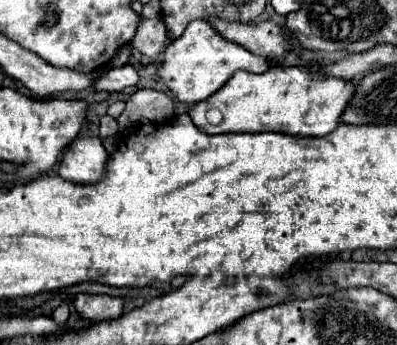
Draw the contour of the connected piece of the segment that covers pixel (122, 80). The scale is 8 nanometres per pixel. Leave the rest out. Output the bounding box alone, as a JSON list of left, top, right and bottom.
[94,64,140,92]

